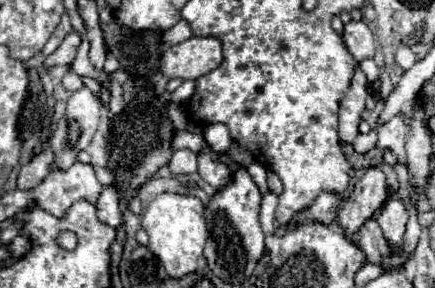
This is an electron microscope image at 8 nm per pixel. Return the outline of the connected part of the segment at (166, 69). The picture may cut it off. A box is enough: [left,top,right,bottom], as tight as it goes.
[160,37,222,79]

